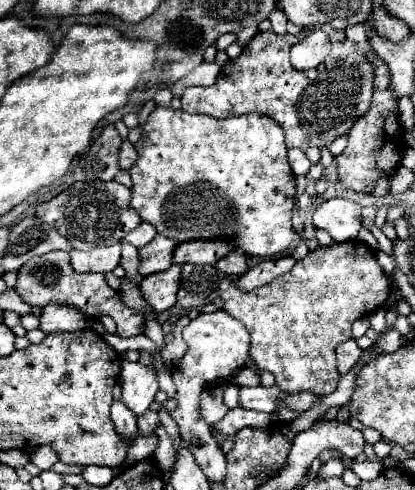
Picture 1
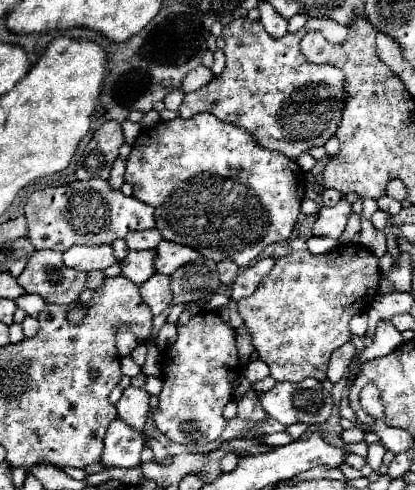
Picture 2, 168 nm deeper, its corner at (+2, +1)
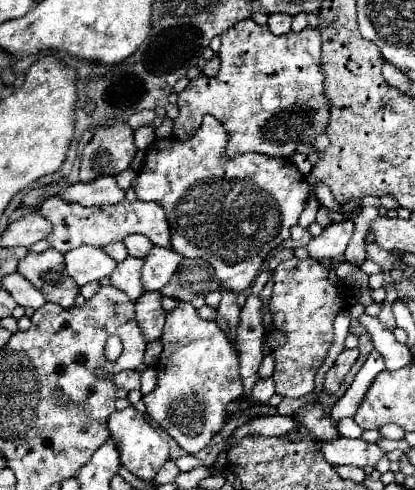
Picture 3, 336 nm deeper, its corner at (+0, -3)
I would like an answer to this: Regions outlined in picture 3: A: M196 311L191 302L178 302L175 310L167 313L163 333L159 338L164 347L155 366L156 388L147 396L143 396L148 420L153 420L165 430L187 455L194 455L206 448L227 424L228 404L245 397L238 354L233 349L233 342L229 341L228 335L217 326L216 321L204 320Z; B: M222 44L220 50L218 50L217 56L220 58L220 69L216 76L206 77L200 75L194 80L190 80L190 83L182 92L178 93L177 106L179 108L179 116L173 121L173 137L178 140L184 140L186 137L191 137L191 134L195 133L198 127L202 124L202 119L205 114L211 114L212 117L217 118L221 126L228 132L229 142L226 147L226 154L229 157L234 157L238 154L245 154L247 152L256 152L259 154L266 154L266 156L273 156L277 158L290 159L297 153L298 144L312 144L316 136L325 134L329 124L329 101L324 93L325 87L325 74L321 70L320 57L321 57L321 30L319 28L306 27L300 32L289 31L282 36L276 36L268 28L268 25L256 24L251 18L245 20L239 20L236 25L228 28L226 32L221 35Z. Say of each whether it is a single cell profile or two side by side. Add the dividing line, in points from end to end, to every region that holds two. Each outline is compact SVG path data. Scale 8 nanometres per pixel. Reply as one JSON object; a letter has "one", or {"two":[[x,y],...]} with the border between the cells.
{"A":"one","B":"one"}

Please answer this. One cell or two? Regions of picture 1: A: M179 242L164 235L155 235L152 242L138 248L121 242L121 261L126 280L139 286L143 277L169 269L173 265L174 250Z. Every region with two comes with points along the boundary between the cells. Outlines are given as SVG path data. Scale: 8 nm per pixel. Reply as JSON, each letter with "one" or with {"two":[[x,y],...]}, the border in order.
{"A":{"two":[[139,250],[137,270],[143,276]]}}

